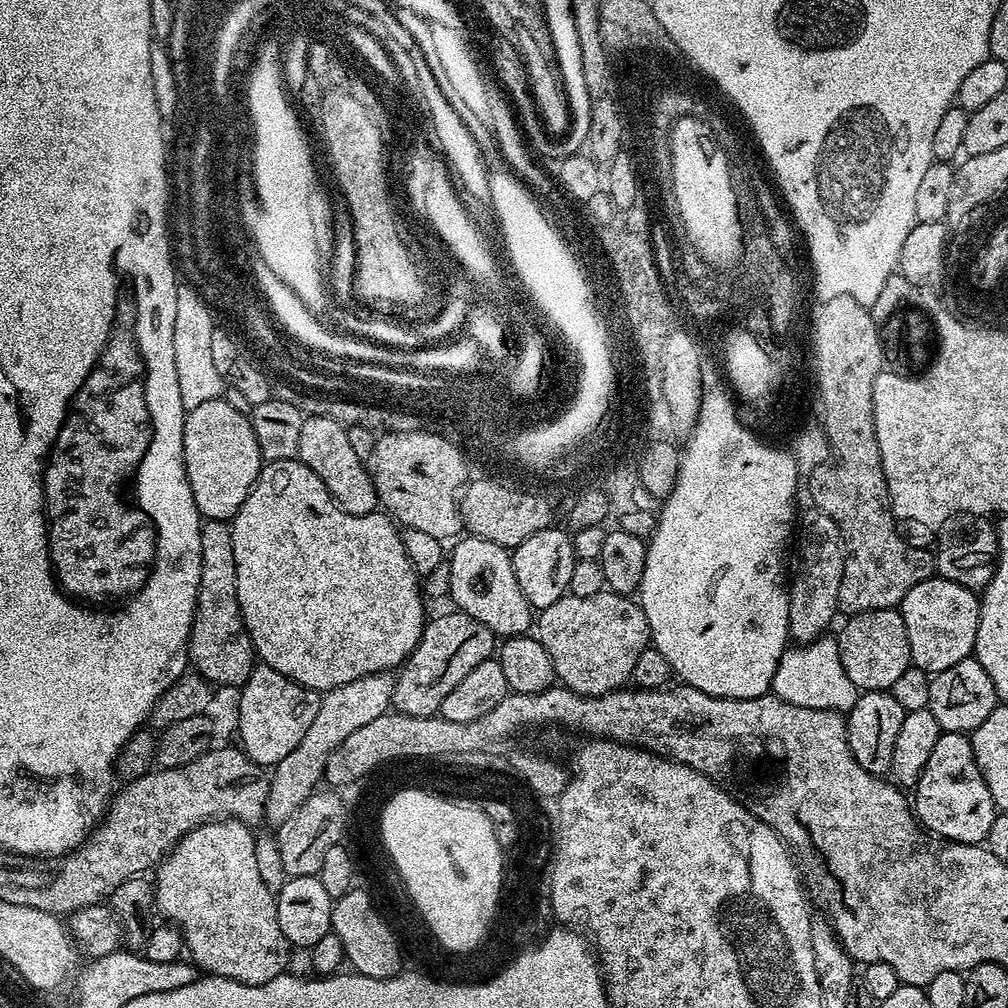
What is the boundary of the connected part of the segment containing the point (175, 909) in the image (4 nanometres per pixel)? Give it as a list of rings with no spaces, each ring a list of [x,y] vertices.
[[[221,818],[210,820],[206,824],[199,824],[194,830],[190,830],[183,838],[172,847],[172,851],[160,861],[154,872],[154,891],[156,893],[155,911],[164,915],[167,923],[179,928],[181,936],[184,937],[184,947],[190,953],[191,963],[195,964],[201,973],[209,976],[221,976],[234,982],[243,984],[265,984],[270,978],[278,978],[285,975],[288,964],[288,951],[290,945],[286,934],[282,934],[282,926],[278,926],[278,910],[276,909],[276,897],[262,882],[262,874],[258,874],[258,854],[256,853],[256,836],[249,825],[243,824],[241,820]]]

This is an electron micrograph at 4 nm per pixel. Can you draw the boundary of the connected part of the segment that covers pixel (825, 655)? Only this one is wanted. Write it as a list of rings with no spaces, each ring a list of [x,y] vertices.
[[[825,634],[811,644],[792,646],[785,651],[778,662],[778,670],[772,679],[771,691],[779,700],[794,706],[806,706],[814,710],[830,710],[846,714],[854,706],[858,690],[842,666],[840,651],[836,645],[837,637]]]

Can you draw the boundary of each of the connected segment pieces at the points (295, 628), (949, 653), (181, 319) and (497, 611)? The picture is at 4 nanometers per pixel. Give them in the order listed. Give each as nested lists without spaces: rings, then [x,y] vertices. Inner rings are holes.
[[[293,458],[269,460],[261,467],[260,479],[256,481],[246,502],[242,502],[238,514],[232,517],[230,523],[234,538],[234,566],[238,570],[236,593],[240,612],[244,616],[244,625],[250,634],[257,657],[274,670],[278,670],[278,674],[323,694],[338,686],[346,686],[346,682],[354,682],[358,678],[366,678],[379,672],[391,673],[399,669],[418,646],[426,623],[424,600],[420,597],[422,580],[417,576],[406,554],[401,529],[391,516],[380,510],[365,516],[346,514],[333,502],[326,486],[322,486],[322,478],[318,478],[318,474],[314,474],[314,470],[310,470],[310,466],[306,466],[299,458]]]
[[[933,575],[930,580],[918,582],[918,586],[906,594],[898,611],[906,622],[906,638],[910,638],[910,654],[915,667],[935,674],[950,670],[950,666],[973,655],[980,617],[980,602],[973,589]]]
[[[181,283],[178,287],[178,306],[174,313],[174,366],[178,370],[182,406],[186,410],[223,397],[226,385],[222,374],[218,374],[214,366],[214,350],[210,350],[216,323],[207,302],[190,285]]]
[[[471,534],[457,539],[452,546],[447,561],[450,578],[446,591],[452,595],[456,603],[453,605],[470,618],[482,622],[482,626],[489,628],[498,638],[525,635],[533,627],[534,609],[526,602],[526,594],[518,590],[509,549]]]

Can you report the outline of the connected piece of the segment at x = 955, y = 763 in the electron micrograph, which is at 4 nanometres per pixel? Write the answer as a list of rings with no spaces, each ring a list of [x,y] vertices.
[[[941,732],[934,751],[930,753],[930,762],[926,762],[926,770],[922,770],[922,778],[918,778],[914,789],[914,815],[931,835],[953,844],[983,845],[990,834],[990,826],[994,826],[994,818],[998,809],[994,798],[990,798],[990,790],[978,770],[978,762],[974,762],[974,750],[971,739],[963,732]]]

